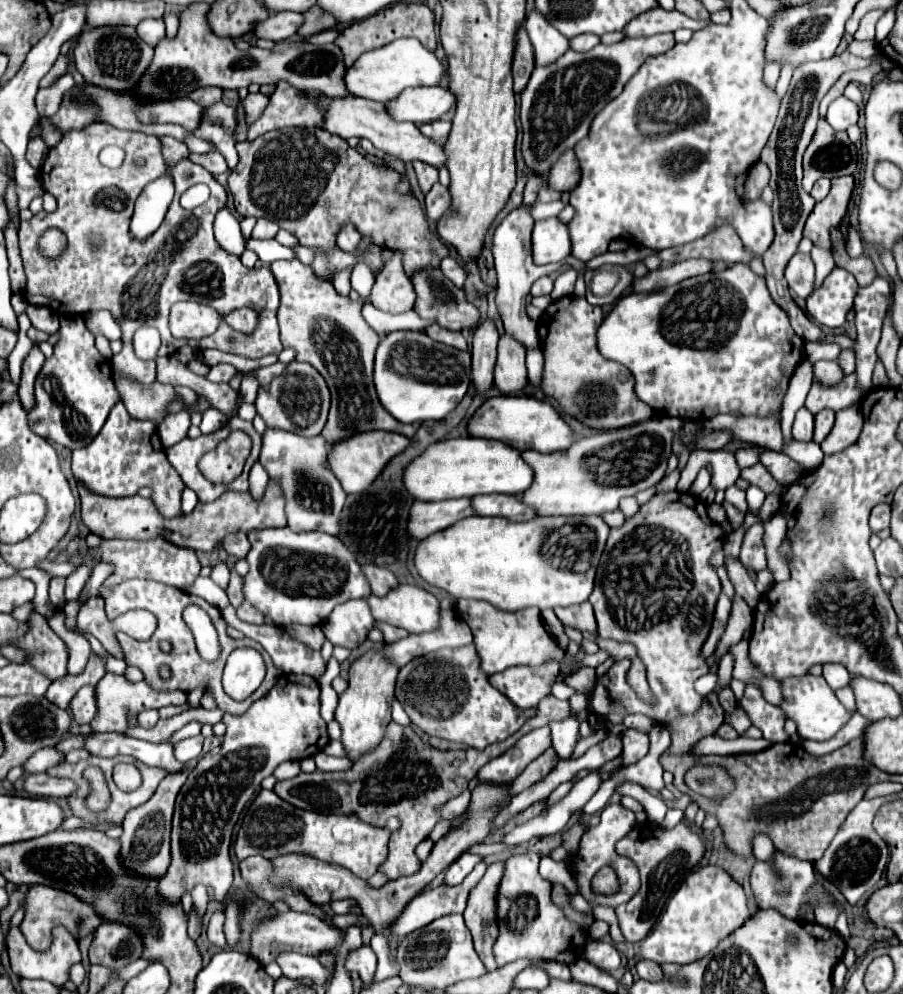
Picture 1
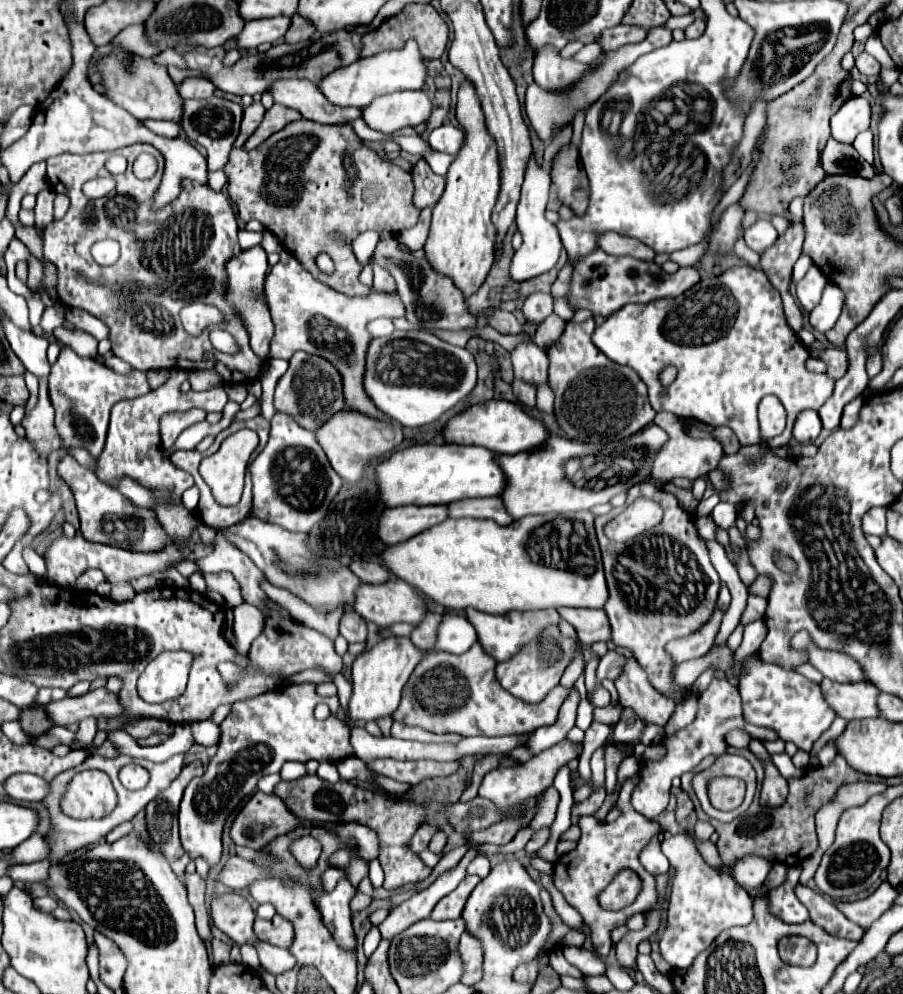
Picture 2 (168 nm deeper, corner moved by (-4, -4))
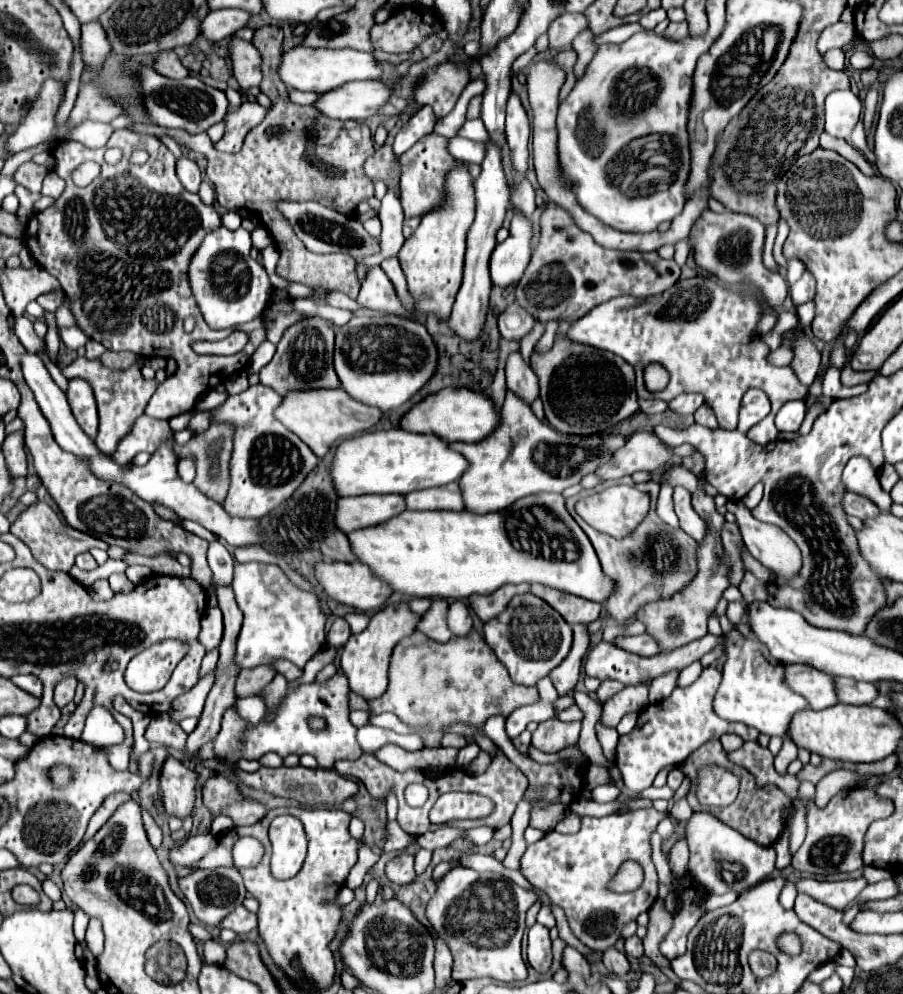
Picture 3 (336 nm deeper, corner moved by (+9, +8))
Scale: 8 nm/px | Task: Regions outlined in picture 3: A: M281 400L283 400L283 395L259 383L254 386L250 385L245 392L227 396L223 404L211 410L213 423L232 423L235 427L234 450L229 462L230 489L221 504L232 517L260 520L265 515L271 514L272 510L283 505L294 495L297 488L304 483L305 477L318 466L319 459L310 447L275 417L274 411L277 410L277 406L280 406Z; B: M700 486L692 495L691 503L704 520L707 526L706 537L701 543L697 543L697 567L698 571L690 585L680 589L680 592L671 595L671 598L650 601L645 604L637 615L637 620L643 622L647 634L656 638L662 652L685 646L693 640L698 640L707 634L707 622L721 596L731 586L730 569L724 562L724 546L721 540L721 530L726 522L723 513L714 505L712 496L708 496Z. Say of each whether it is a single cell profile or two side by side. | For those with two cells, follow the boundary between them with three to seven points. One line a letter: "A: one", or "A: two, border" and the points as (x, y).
A: one
B: one

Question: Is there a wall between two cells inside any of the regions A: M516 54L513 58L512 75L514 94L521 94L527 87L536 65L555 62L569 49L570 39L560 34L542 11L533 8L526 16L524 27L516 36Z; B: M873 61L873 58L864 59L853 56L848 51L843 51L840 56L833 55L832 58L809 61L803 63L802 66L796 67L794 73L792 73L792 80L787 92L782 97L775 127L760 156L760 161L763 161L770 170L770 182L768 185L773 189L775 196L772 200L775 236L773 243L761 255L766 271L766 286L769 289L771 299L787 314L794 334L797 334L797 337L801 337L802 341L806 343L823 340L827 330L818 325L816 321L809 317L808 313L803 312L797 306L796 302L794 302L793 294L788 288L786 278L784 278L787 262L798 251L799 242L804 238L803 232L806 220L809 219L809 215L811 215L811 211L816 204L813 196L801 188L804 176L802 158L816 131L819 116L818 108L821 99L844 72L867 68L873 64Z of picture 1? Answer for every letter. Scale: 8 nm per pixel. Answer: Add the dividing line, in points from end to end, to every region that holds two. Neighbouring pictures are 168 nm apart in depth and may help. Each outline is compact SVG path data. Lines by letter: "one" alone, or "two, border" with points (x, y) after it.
A: two, border (524, 27), (534, 51), (534, 62), (536, 64)
B: one

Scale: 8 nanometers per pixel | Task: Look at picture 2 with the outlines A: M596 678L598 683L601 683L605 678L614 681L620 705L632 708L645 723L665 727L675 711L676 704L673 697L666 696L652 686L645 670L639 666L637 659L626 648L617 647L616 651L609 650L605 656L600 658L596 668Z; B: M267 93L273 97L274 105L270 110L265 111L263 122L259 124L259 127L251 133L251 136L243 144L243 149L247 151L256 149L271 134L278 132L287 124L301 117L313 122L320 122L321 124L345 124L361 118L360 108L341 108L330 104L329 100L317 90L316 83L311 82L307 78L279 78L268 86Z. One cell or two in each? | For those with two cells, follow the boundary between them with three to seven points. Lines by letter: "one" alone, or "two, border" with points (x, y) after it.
A: two, border (615, 651), (621, 654), (626, 661), (623, 671), (614, 681)
B: two, border (274, 103), (292, 107), (302, 116)

